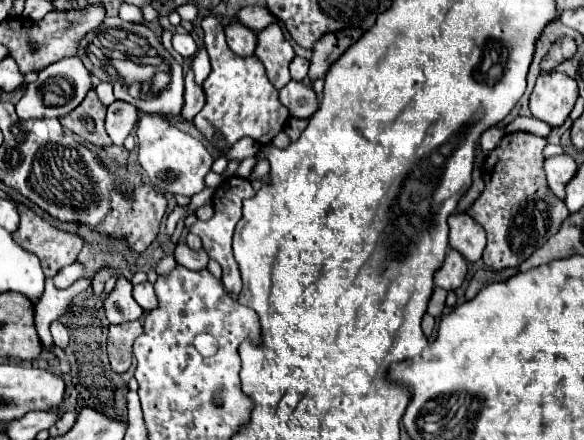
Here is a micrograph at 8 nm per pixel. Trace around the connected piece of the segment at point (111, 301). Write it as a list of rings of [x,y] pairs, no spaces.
[[[120,277],[116,281],[114,291],[104,301],[104,309],[106,309],[108,321],[114,323],[114,325],[126,323],[126,321],[136,321],[136,319],[140,319],[144,315],[142,307],[138,307],[138,303],[134,303],[132,283],[128,279],[124,279],[124,277]]]

